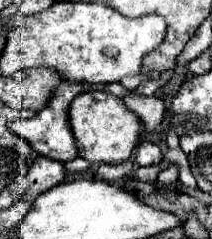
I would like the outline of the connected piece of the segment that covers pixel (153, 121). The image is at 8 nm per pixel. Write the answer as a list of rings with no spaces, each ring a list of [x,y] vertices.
[[[131,94],[131,96],[125,96],[123,100],[133,112],[139,114],[139,118],[141,118],[141,122],[148,132],[156,132],[158,123],[164,119],[166,114],[166,107],[161,99],[155,98],[155,96],[137,98]]]

